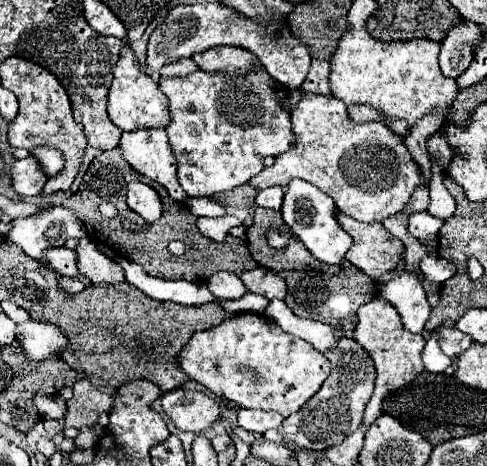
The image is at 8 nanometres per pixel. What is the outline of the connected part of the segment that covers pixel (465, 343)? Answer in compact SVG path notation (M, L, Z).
M441 326L439 328L439 344L441 344L441 350L449 358L457 358L461 352L465 352L471 346L469 336L465 332L457 330L455 326Z

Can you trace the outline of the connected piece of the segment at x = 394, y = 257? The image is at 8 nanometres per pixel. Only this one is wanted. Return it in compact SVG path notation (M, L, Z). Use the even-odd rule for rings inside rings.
M345 214L337 216L343 230L353 236L353 246L345 258L355 268L365 272L377 288L381 288L381 276L397 268L403 242L399 238L393 238L393 234L389 234L381 222L363 224Z

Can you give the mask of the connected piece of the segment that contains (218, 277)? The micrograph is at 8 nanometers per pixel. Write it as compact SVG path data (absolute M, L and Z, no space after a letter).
M215 272L205 284L217 298L239 300L245 294L245 286L241 286L239 276L233 272Z

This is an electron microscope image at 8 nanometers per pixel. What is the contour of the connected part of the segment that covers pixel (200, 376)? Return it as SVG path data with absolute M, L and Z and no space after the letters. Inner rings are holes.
M237 314L233 322L223 322L213 330L205 330L201 334L193 334L185 350L179 354L179 366L183 366L185 374L205 386L219 398L237 404L239 408L253 408L253 410L273 410L281 416L291 416L299 410L323 384L329 376L331 366L325 354L315 350L301 338L285 334L273 320L259 316L259 314Z

